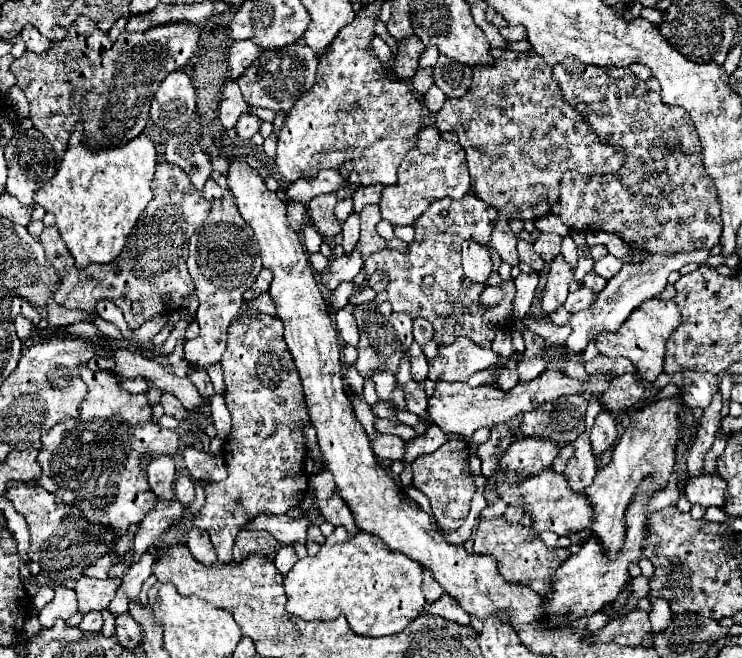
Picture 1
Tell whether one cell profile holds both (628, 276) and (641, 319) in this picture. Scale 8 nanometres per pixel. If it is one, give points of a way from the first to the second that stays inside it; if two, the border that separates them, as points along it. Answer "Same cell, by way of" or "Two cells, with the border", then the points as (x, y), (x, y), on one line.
Two cells, with the border (604, 333), (617, 332), (621, 325), (624, 325), (624, 322), (629, 318), (629, 315), (635, 312), (635, 309), (638, 309), (645, 301), (656, 298)

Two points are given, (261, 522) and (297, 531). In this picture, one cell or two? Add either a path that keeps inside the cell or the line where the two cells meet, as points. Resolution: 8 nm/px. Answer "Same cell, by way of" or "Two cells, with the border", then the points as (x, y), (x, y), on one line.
Same cell, by way of (279, 525)

